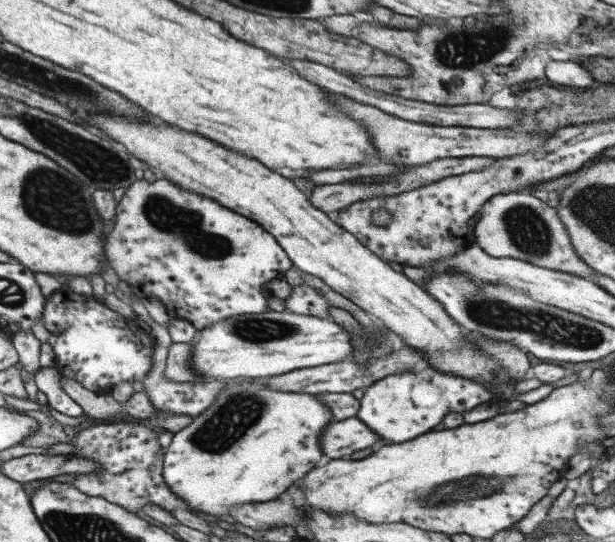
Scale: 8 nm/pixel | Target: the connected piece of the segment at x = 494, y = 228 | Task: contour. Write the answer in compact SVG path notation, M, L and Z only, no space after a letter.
M506 193L506 195L492 195L488 201L484 201L476 213L474 223L474 243L488 253L490 257L512 257L526 261L530 265L538 265L542 269L552 269L560 273L570 273L576 277L584 277L594 281L596 271L590 269L572 249L570 237L558 219L558 213L554 207L544 205L540 199L532 197L530 193Z

